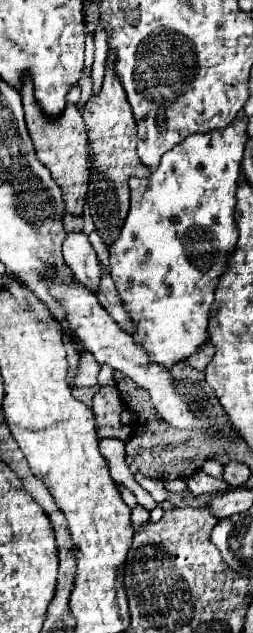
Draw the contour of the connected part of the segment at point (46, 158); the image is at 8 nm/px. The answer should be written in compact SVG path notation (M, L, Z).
M24 75L20 79L20 95L22 95L22 105L24 105L24 113L26 113L26 125L30 131L30 137L34 141L34 149L36 155L40 159L40 163L52 173L52 179L60 185L62 189L62 197L66 203L66 211L72 215L80 215L82 213L82 203L88 191L88 135L86 135L86 127L80 115L80 109L72 103L68 103L62 111L60 117L46 117L46 113L42 111L42 107L38 105L36 97L34 97L34 85L32 79L28 75Z

